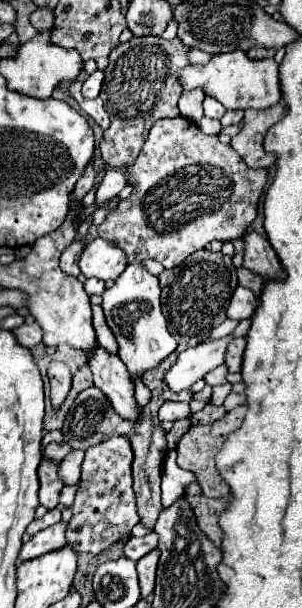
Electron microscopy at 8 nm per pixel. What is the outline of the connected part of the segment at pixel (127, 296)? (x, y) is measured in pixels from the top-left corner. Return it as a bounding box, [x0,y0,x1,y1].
[102,264,176,382]

